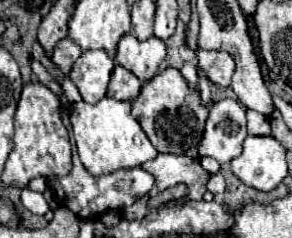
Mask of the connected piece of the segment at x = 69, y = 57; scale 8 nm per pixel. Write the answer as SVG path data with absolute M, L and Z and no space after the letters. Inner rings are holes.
M62 38L62 42L58 42L58 46L54 46L50 60L52 60L56 66L60 66L60 70L68 76L72 64L74 64L74 60L76 60L80 54L82 54L80 46L76 46L76 44L74 44L72 40L68 40L68 38Z

